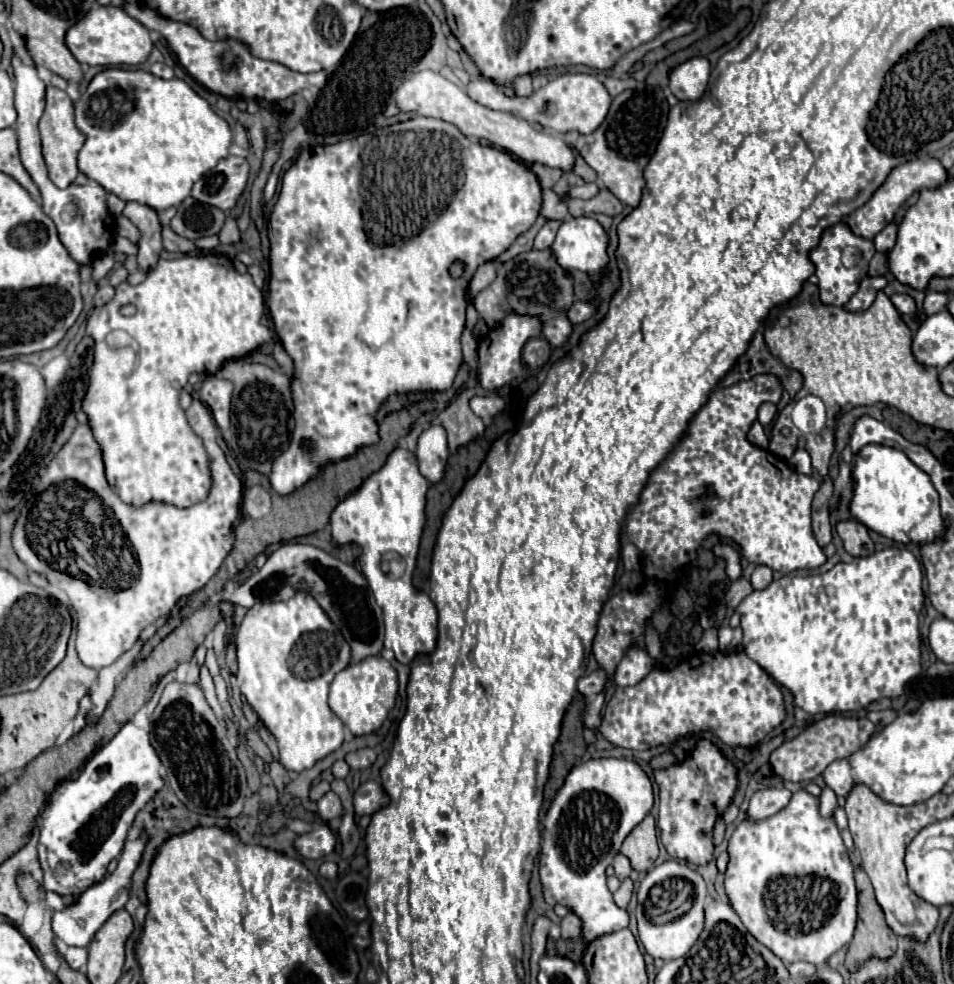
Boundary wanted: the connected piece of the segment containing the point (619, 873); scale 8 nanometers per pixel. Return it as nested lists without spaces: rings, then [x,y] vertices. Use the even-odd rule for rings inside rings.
[[[617,854],[617,856],[615,856],[613,868],[615,868],[615,876],[617,876],[619,880],[629,878],[629,874],[631,874],[631,870],[633,870],[633,868],[631,868],[629,858],[627,858],[627,856],[623,856],[623,854]]]

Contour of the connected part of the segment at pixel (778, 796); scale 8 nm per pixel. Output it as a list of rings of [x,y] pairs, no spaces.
[[[765,788],[765,790],[757,790],[751,796],[749,808],[747,808],[747,820],[751,822],[759,822],[763,818],[769,818],[773,814],[777,814],[781,808],[785,808],[791,800],[791,792],[787,788]]]

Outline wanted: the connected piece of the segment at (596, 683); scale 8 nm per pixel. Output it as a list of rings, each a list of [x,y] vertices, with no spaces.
[[[595,670],[593,674],[589,674],[589,676],[585,676],[585,678],[579,678],[577,682],[577,689],[587,700],[591,700],[591,698],[595,698],[601,690],[603,690],[603,686],[605,686],[605,670]]]

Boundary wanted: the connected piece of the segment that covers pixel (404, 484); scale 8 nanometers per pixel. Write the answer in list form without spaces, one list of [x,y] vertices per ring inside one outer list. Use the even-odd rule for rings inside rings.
[[[401,446],[393,448],[385,464],[373,472],[355,492],[341,500],[331,516],[333,546],[357,544],[359,558],[353,566],[367,578],[385,620],[385,648],[393,650],[401,664],[409,664],[417,654],[429,654],[437,640],[437,610],[425,592],[413,586],[413,570],[419,550],[419,540],[425,524],[425,494],[429,482],[419,474],[417,458]],[[395,552],[401,562],[401,572],[387,570],[385,556]]]

